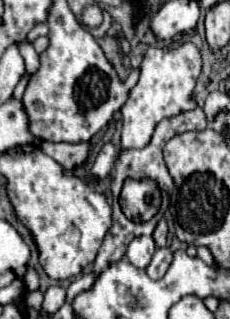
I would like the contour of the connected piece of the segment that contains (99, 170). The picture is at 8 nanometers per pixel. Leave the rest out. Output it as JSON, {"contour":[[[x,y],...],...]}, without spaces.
{"contour":[[[107,141],[103,147],[101,147],[101,151],[99,151],[99,155],[97,155],[97,159],[95,159],[95,163],[93,163],[93,167],[91,167],[91,173],[97,177],[97,179],[107,179],[109,177],[109,173],[111,173],[111,169],[113,169],[113,163],[115,163],[115,159],[117,159],[117,147],[113,145],[113,141]]]}

